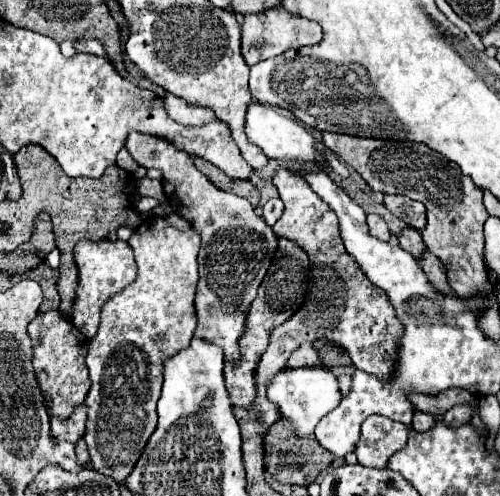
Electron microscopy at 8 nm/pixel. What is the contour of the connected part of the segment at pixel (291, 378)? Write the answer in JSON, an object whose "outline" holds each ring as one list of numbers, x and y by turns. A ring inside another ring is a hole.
{"outline":[[313,365,305,369,281,369,267,385,267,399,275,401,281,409,281,415,291,421,299,437,311,437,315,425,341,403,341,389,337,377,323,365]]}

